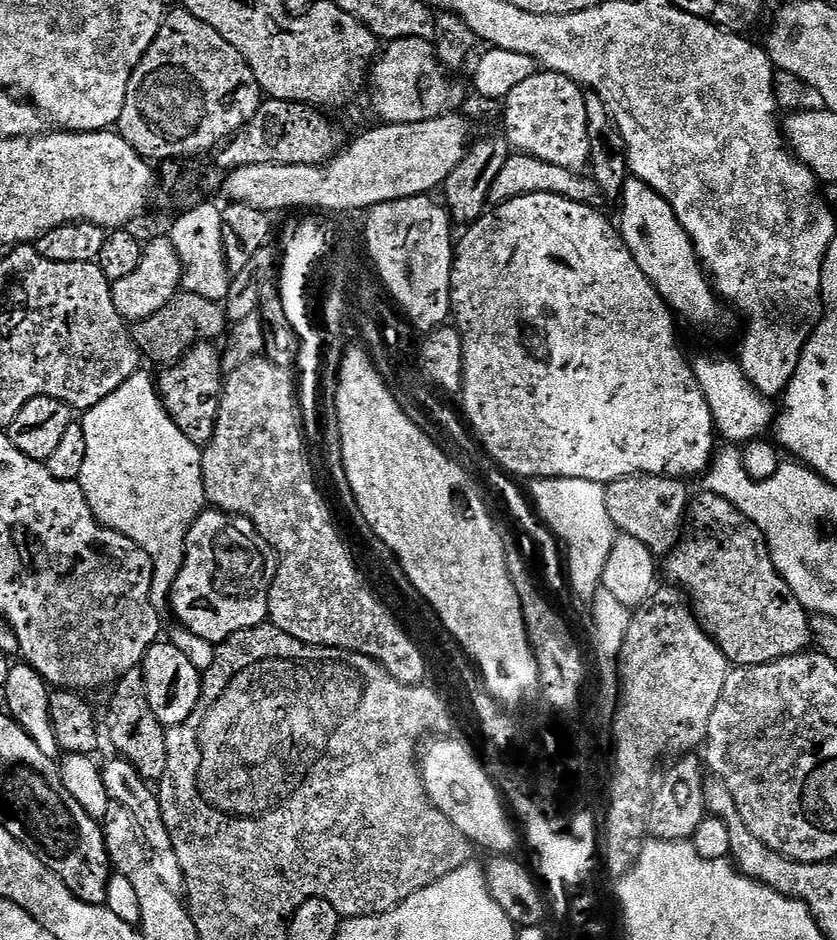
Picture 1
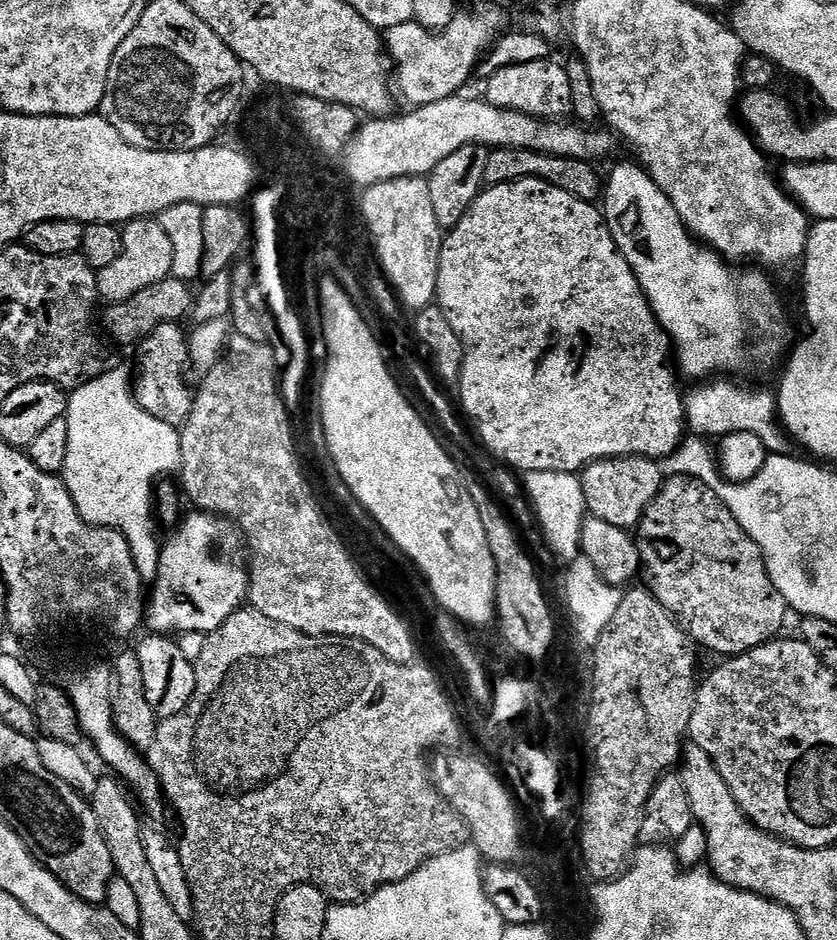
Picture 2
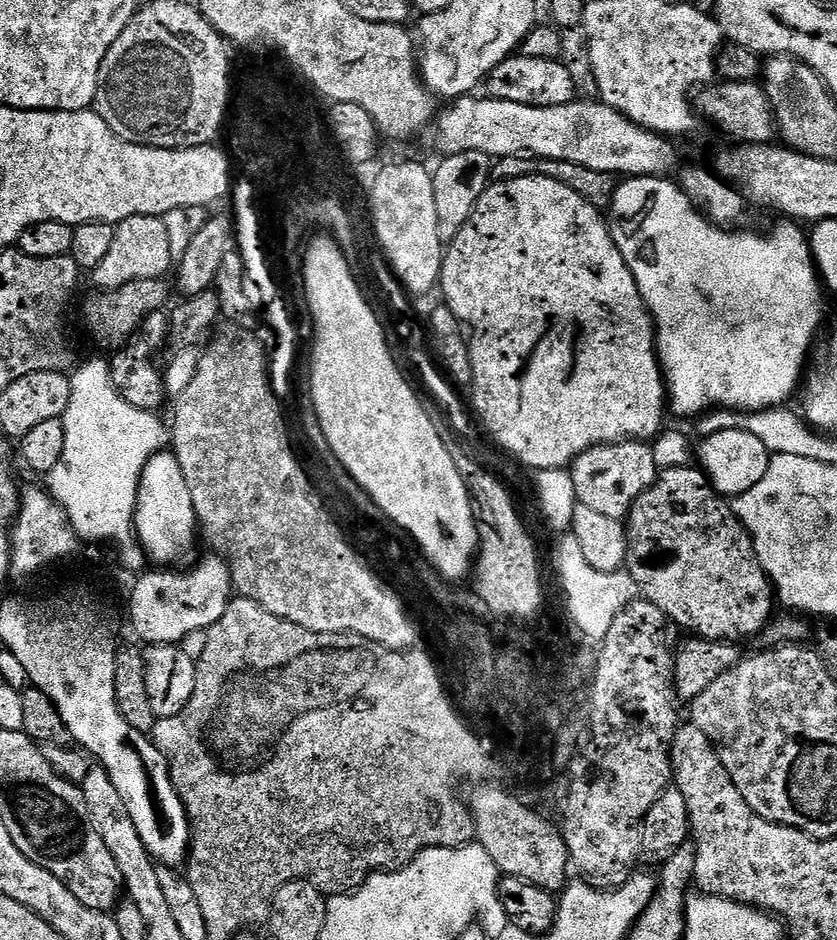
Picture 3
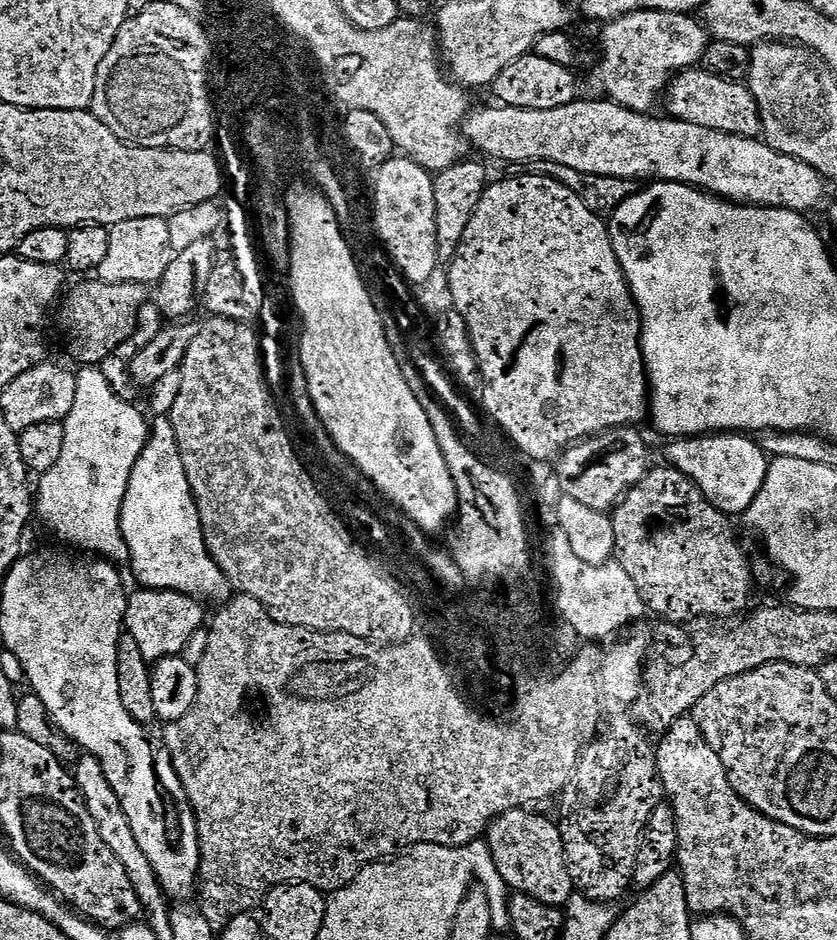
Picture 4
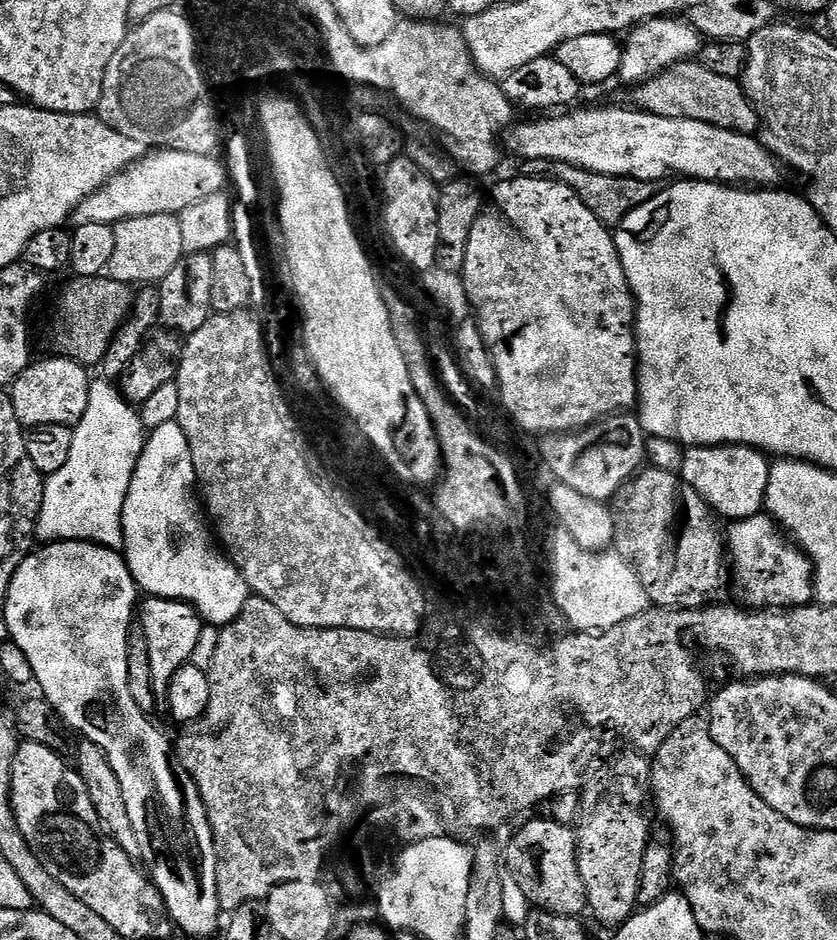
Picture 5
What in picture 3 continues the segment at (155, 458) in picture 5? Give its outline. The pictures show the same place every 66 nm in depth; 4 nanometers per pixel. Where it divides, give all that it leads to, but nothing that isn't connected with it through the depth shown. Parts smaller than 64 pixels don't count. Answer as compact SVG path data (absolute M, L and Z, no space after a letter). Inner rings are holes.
M156 452L147 462L137 490L136 536L144 547L144 555L156 566L176 566L196 548L198 525L194 514L194 498L190 498L190 486L186 486L186 474L178 466L175 452Z

